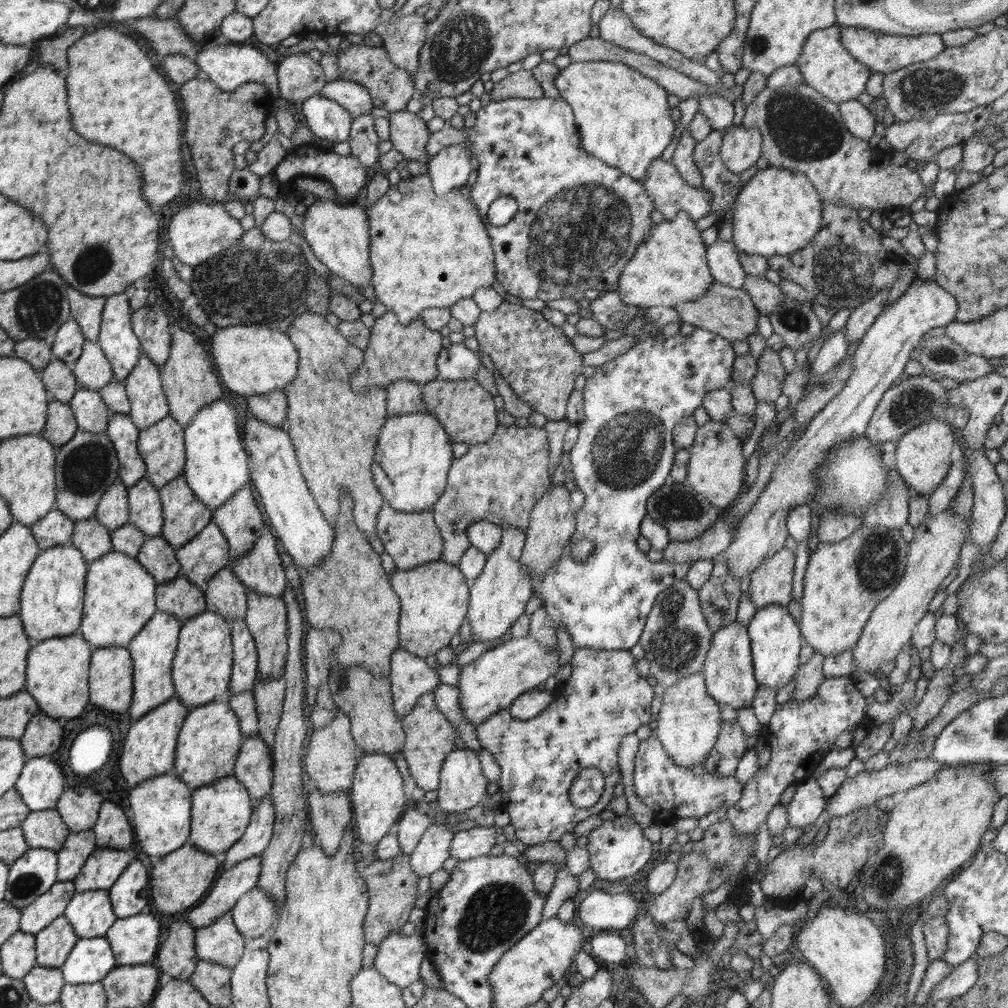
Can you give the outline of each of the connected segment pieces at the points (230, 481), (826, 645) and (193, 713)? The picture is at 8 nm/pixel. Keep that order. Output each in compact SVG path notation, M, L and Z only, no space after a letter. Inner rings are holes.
M223 397L200 409L185 427L184 475L192 492L208 508L216 509L232 498L250 477L248 453L243 443L243 432L238 426L238 416L232 405Z
M861 525L840 542L817 546L804 576L799 626L815 652L826 656L854 648L876 605L903 579L909 544L898 529Z
M219 700L199 707L193 707L186 715L178 733L172 773L184 781L188 785L188 788L193 790L205 784L210 784L219 779L218 774L216 774L216 768L212 770L210 754L216 748L228 748L232 752L232 758L230 758L230 762L226 762L222 766L220 778L232 775L233 770L230 770L230 768L235 766L235 758L241 747L242 740L243 736L240 732L238 717L226 701Z

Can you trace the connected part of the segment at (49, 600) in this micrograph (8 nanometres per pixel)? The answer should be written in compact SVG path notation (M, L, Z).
M70 542L38 554L26 576L18 614L24 625L24 633L33 643L79 631L84 610L86 574L86 561Z

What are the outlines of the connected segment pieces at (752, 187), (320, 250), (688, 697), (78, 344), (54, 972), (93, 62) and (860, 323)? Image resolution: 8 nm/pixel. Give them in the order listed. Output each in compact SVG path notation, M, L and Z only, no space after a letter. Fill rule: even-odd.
M766 165L758 169L736 198L732 242L738 250L763 256L782 256L810 244L822 223L822 200L805 174Z
M308 199L308 210L304 217L303 236L316 258L327 266L332 274L353 284L366 287L371 283L372 269L369 259L370 225L368 215L361 203L346 205L338 200Z
M695 672L683 676L683 679L676 686L664 690L662 705L656 716L656 736L679 767L690 768L694 765L703 766L722 730L722 720L719 704L708 694L703 674Z
M72 318L68 319L56 331L51 344L53 357L64 361L72 369L81 356L84 341L80 325Z
M36 965L23 978L25 989L31 1000L40 1004L52 1004L59 1000L66 984L61 969Z
M108 24L100 25L79 38L67 50L68 76L66 76L66 90L68 90L68 106L72 112L72 126L74 130L90 142L98 142L118 152L124 152L130 160L136 160L140 168L143 197L148 204L163 206L172 198L178 196L182 190L182 150L183 136L182 110L178 106L174 90L170 82L156 70L148 52L133 38Z
M880 289L870 300L854 308L844 327L848 346L861 340L864 333L874 324L876 317L887 306L888 293L888 289Z

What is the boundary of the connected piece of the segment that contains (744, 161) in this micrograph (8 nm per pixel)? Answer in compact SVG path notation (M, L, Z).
M729 127L720 146L721 161L732 172L741 174L762 159L763 137L756 128Z

